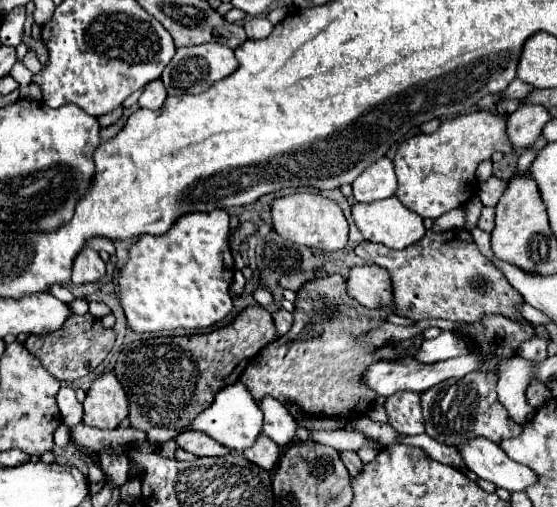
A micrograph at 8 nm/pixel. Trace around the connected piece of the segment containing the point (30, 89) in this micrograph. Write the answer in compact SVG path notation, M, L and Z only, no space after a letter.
M31 83L27 86L19 86L19 90L20 90L20 97L22 99L27 99L30 101L41 100L41 89L35 83Z

